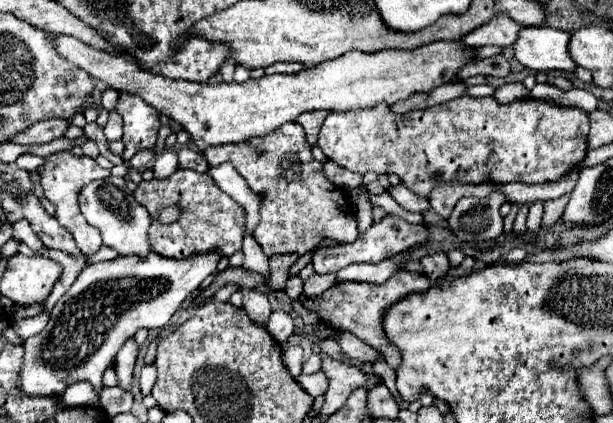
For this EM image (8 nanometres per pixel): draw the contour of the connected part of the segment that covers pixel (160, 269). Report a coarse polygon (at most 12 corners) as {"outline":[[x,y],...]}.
{"outline":[[220,260],[90,264],[24,340],[20,390],[62,396],[140,328],[168,326]]}

